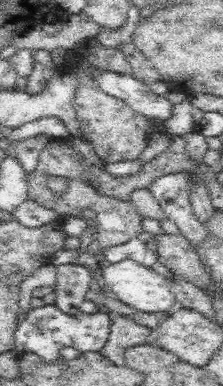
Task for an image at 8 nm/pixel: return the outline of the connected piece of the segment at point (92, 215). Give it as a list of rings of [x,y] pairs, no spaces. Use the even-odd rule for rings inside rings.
[[[69,135],[67,137],[50,137],[39,152],[37,163],[24,173],[24,180],[26,181],[25,200],[33,201],[50,209],[54,215],[57,215],[58,219],[75,217],[77,220],[87,221],[88,226],[93,225],[95,227],[94,237],[97,238],[97,243],[101,248],[106,248],[124,242],[141,230],[141,214],[129,199],[101,192],[93,184],[93,167],[94,164],[87,161],[79,153],[75,141]],[[53,176],[71,179],[69,191],[59,199],[48,188],[48,180]]]

